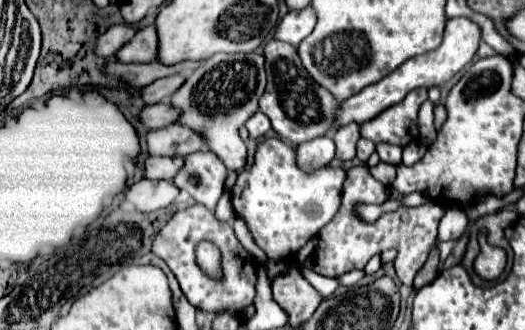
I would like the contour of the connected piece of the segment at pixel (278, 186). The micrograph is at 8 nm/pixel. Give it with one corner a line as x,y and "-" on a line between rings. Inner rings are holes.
267,138
257,148
255,164
249,170
239,172
231,198
237,216
247,222
255,244
269,260
281,260
299,252
335,218
341,206
343,182
343,168
323,166
313,172
305,172
297,166
295,146
285,144
279,138

